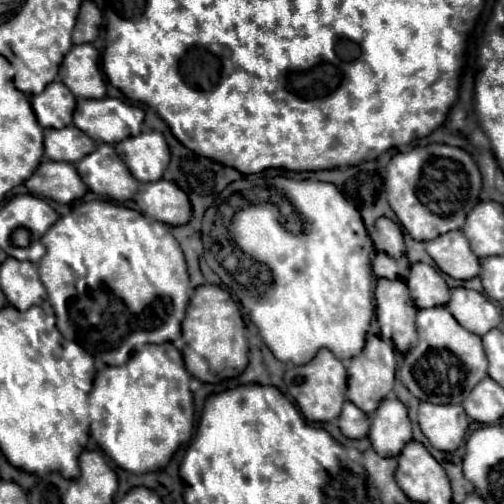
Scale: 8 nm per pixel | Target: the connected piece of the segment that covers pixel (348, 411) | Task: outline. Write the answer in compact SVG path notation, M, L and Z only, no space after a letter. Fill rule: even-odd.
M346 401L344 407L342 407L342 413L338 417L338 425L340 425L340 431L348 439L362 439L362 437L368 435L370 415L362 413L354 403Z

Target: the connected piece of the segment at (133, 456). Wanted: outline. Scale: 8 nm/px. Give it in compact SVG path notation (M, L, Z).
M162 343L162 345L146 345L144 349L134 352L126 365L120 367L106 367L102 371L98 371L96 379L94 379L94 389L88 397L88 405L90 405L90 415L92 415L92 425L90 425L90 435L92 439L102 447L102 451L122 469L130 471L130 473L146 473L146 471L156 471L160 467L166 467L170 457L174 455L179 448L188 443L194 431L194 403L192 403L192 391L190 391L190 373L184 369L184 361L180 351L172 345L172 343Z

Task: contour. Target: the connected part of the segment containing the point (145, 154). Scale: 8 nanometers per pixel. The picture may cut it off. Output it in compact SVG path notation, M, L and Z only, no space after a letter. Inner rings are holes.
M146 131L138 137L128 137L114 147L118 157L122 157L122 161L138 181L162 179L170 163L170 151L160 131Z

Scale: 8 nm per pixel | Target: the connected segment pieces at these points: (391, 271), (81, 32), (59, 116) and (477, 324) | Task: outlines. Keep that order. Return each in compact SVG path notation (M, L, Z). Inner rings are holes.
M378 253L376 259L372 261L374 267L374 275L376 277L386 277L386 279L398 279L398 265L396 261L386 255L386 253Z
M84 1L82 9L78 13L78 21L72 33L72 41L78 43L92 43L98 33L100 33L100 25L102 25L102 13L96 7L96 3L92 1Z
M60 81L50 83L42 93L32 97L32 109L42 127L62 129L72 123L74 95Z
M464 287L452 289L452 297L446 309L464 329L476 335L484 335L502 323L500 305L498 303L494 305L486 295L472 289Z

